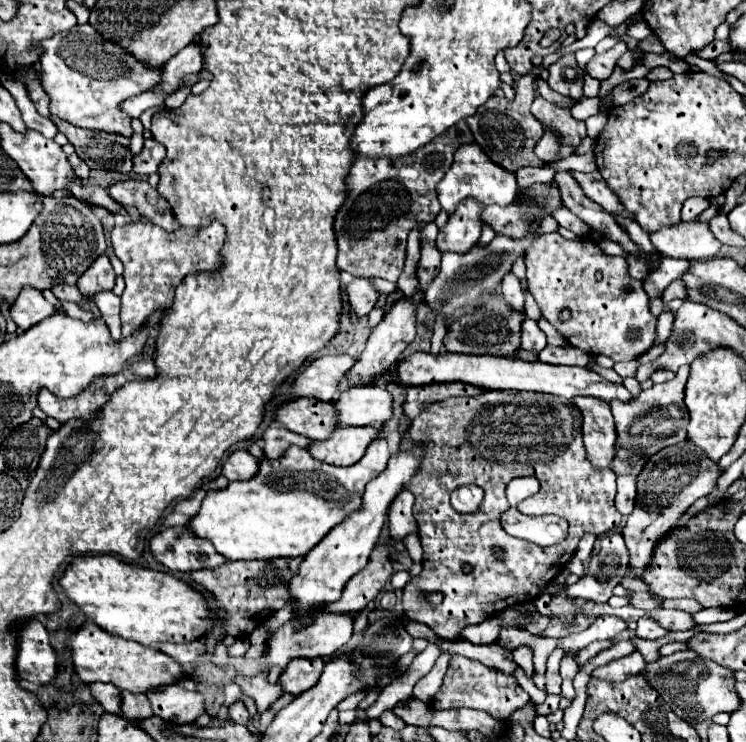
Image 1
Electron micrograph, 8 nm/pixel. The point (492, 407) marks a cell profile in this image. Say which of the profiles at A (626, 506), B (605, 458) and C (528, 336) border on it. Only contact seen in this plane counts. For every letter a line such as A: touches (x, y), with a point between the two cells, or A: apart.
A: touches (616, 492)
B: touches (583, 442)
C: apart

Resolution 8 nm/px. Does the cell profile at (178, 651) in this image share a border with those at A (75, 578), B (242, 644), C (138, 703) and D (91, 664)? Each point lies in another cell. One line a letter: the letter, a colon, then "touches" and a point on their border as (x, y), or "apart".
A: touches (179, 643)
B: apart
C: apart
D: touches (172, 657)

